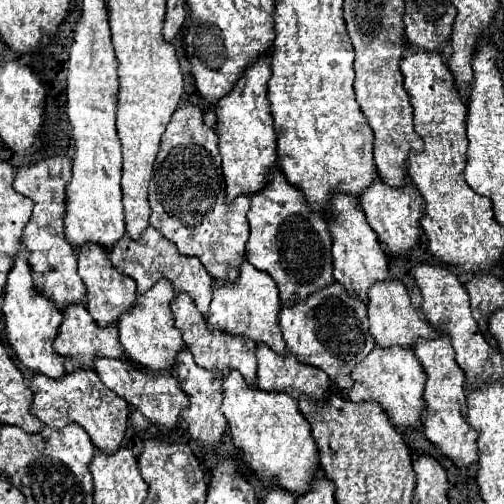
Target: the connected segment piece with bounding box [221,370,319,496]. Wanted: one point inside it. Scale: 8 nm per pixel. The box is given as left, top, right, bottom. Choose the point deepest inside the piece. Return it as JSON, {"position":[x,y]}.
{"position":[274,438]}

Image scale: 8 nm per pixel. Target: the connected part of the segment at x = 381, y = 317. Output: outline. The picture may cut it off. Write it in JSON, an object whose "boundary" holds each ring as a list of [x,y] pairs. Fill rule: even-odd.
{"boundary":[[[387,278],[381,282],[375,282],[369,288],[369,298],[367,298],[367,308],[369,308],[369,332],[375,338],[379,346],[413,346],[415,338],[433,338],[439,332],[429,324],[419,318],[417,308],[413,308],[411,298],[407,294],[407,288],[401,284],[399,278]]]}

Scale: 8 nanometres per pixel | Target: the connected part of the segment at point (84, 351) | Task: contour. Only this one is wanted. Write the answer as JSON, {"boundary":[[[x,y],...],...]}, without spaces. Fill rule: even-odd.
{"boundary":[[[69,304],[63,310],[63,322],[59,326],[59,334],[57,334],[55,342],[53,342],[53,346],[55,346],[55,350],[59,354],[77,358],[81,364],[89,364],[97,356],[109,356],[109,358],[121,358],[123,356],[115,324],[109,324],[105,328],[97,326],[97,322],[87,314],[83,304]]]}

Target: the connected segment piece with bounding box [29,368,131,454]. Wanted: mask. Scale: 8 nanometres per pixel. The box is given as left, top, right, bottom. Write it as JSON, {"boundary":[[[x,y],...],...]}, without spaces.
{"boundary":[[[79,368],[75,372],[65,372],[61,378],[49,378],[45,374],[31,376],[33,388],[33,406],[31,412],[49,428],[61,428],[69,420],[77,422],[91,436],[93,444],[103,452],[115,452],[125,436],[129,420],[129,404],[123,398],[117,398],[109,388],[101,386],[95,370]]]}

